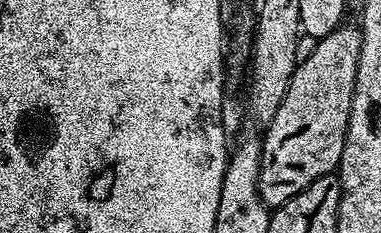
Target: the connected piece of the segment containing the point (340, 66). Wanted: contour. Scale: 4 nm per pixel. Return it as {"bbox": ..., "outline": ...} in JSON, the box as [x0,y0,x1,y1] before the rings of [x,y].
{"bbox":[259,24,361,207],"outline":[[[356,24],[330,28],[329,34],[317,38],[315,51],[307,59],[297,62],[295,75],[291,75],[291,87],[275,111],[275,119],[263,131],[261,142],[261,166],[259,167],[259,195],[263,203],[276,207],[287,203],[299,191],[303,191],[315,179],[330,176],[340,166],[343,147],[347,139],[347,127],[351,119],[351,99],[355,91],[355,75],[361,54],[361,31]]]}

